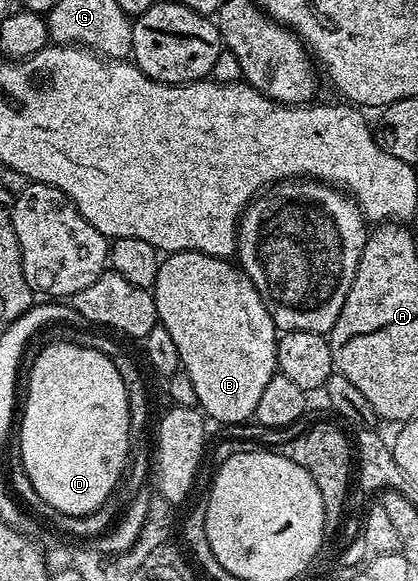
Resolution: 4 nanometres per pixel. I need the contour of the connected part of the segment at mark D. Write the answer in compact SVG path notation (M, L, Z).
M56 340L53 344L48 344L36 356L36 361L32 364L32 369L28 372L28 393L22 396L22 415L18 420L18 434L20 430L20 456L18 462L26 470L34 490L38 494L41 505L53 508L53 513L61 516L85 517L99 508L105 507L109 503L116 484L121 483L122 477L128 467L130 449L134 443L134 433L132 431L132 419L130 418L130 406L128 405L128 391L122 382L122 374L114 366L111 356L107 351L96 348L87 348L84 344L71 344L68 340Z

